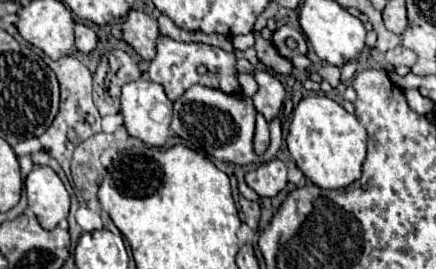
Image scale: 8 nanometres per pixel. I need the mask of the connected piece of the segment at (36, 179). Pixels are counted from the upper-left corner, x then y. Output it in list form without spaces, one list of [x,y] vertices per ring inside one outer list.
[[[34,167],[26,177],[28,207],[44,229],[54,229],[68,217],[70,195],[52,167]]]

